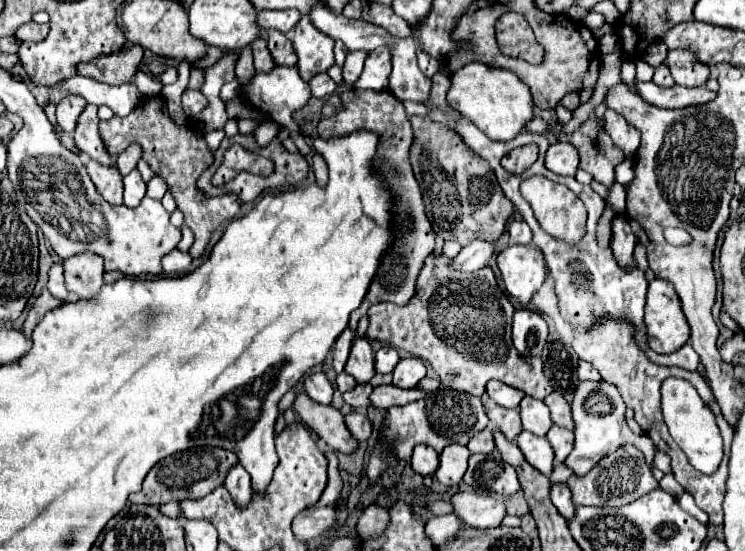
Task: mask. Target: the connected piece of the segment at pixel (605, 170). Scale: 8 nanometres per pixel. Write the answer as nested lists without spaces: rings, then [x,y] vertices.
[[[592,112],[592,114],[588,116],[588,120],[582,122],[580,128],[568,136],[568,142],[570,142],[570,144],[578,150],[578,154],[580,154],[580,166],[578,166],[578,168],[582,168],[582,170],[586,170],[588,174],[592,174],[594,180],[600,180],[604,186],[612,186],[612,184],[614,184],[614,168],[616,168],[626,156],[624,156],[624,152],[622,152],[620,148],[616,148],[616,146],[612,144],[610,136],[606,134],[606,130],[604,130],[604,118],[598,118],[596,112]]]

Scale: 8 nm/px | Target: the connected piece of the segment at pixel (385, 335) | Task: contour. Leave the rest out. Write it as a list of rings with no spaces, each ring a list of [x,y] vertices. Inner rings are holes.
[[[432,254],[426,258],[426,264],[416,282],[416,292],[408,304],[396,306],[392,302],[382,302],[382,304],[372,306],[368,310],[370,326],[368,326],[366,336],[372,340],[388,342],[394,348],[402,348],[408,354],[412,354],[420,360],[426,360],[436,370],[436,374],[440,376],[440,380],[446,388],[482,396],[486,382],[494,378],[494,380],[500,380],[508,386],[522,390],[524,394],[528,394],[532,398],[544,400],[552,392],[552,386],[544,376],[542,359],[539,356],[516,354],[516,348],[512,346],[512,338],[510,338],[514,306],[510,304],[506,294],[498,288],[492,270],[484,268],[482,274],[476,274],[476,280],[468,280],[466,274],[450,270],[448,262],[450,262],[450,258],[446,258],[442,254]]]

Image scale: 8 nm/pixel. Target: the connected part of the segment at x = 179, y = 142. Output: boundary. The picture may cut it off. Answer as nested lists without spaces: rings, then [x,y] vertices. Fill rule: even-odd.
[[[162,96],[142,98],[128,116],[114,116],[112,120],[100,122],[100,136],[110,156],[118,156],[130,144],[142,146],[142,160],[146,160],[146,164],[152,168],[152,172],[156,172],[156,176],[164,178],[168,192],[172,192],[178,210],[184,214],[184,224],[194,232],[194,244],[190,248],[192,258],[200,258],[200,254],[204,252],[212,234],[212,224],[222,224],[224,220],[230,220],[240,212],[242,200],[236,194],[208,198],[196,188],[196,180],[212,162],[212,152],[208,150],[198,126],[194,126],[192,122],[188,122],[186,126],[178,126],[174,122]]]

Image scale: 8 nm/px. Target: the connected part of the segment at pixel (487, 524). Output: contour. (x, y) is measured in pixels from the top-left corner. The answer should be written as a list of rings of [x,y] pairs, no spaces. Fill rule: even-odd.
[[[472,490],[454,494],[450,502],[456,514],[472,528],[498,528],[506,516],[504,502]]]

